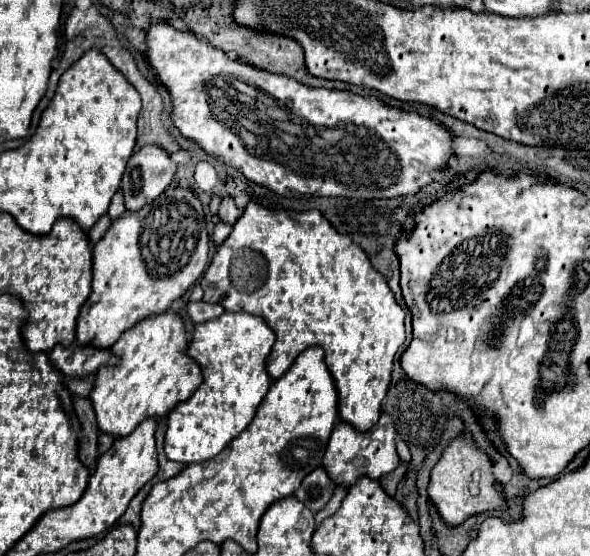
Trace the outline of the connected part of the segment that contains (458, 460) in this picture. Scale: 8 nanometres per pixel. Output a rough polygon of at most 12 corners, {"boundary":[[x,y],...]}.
{"boundary":[[459,434],[431,470],[445,526],[507,508],[491,458]]}

